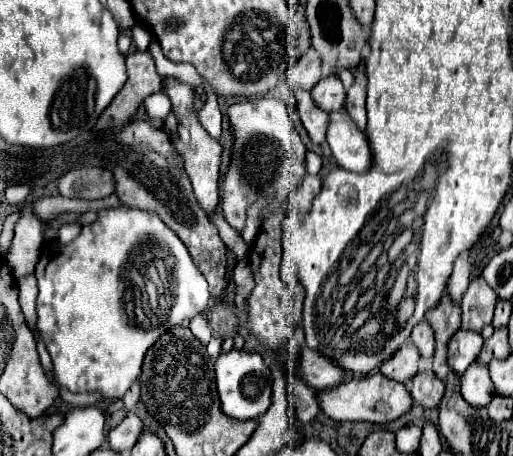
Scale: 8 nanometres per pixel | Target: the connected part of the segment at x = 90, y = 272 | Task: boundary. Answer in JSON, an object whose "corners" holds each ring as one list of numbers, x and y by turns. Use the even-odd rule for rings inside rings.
{"corners":[[118,207,118,209,106,209,106,211,102,211,100,217,98,217,98,221,94,221,94,223,90,223,90,225,84,225,84,227,82,227,82,233,80,233,72,243,68,243,68,245,62,245,60,241,48,243,48,245,44,247,44,251,42,251,42,255,40,255,38,265,36,265,36,281,38,281,38,299,36,299,38,329,40,329,40,335,42,335,42,341,44,341,48,353,50,353,50,357,52,357,54,373,56,373,58,383,64,385,66,389,70,389,72,393,100,393,104,399,110,399,110,401,122,399,124,393,130,389,130,385,138,379,146,349,164,333,164,329,170,327,170,325,178,325,178,323,182,323,184,319,192,319,196,313,202,313,202,311,208,307,208,301,210,301,211,296,210,293,208,293,208,283,204,281,204,275,196,269,196,265,194,265,194,261,192,261,192,257,190,257,186,245,180,241,180,237,176,237,176,233,172,233,172,229,168,229,168,227,160,221,160,217,158,217,156,213,148,213,148,211,142,211,142,209,130,209,130,207],[148,241,152,241,152,243,156,241,156,243,160,243,162,247,168,247,168,253,170,253,170,255,174,257,174,261,176,261,176,265,174,265,174,269,172,269,172,281,176,281,176,301,172,301,172,309,168,309,168,321,166,321,164,327,160,327,160,329,144,329,144,325,138,323,138,313,134,311,136,307,128,307,128,301,136,301,136,295,134,295,134,291,132,291,132,281,126,281,128,275,122,275,122,281,124,281,124,283,120,281,120,273,124,273,124,269,128,269,128,257,132,257,132,253,136,253,136,249,146,249,146,247,148,247],[120,293,124,293,124,309,126,309,126,313,132,317,132,323,138,325,138,327,142,327,142,329,132,329,132,325,128,325,128,321,124,321,124,309,120,309]]}

